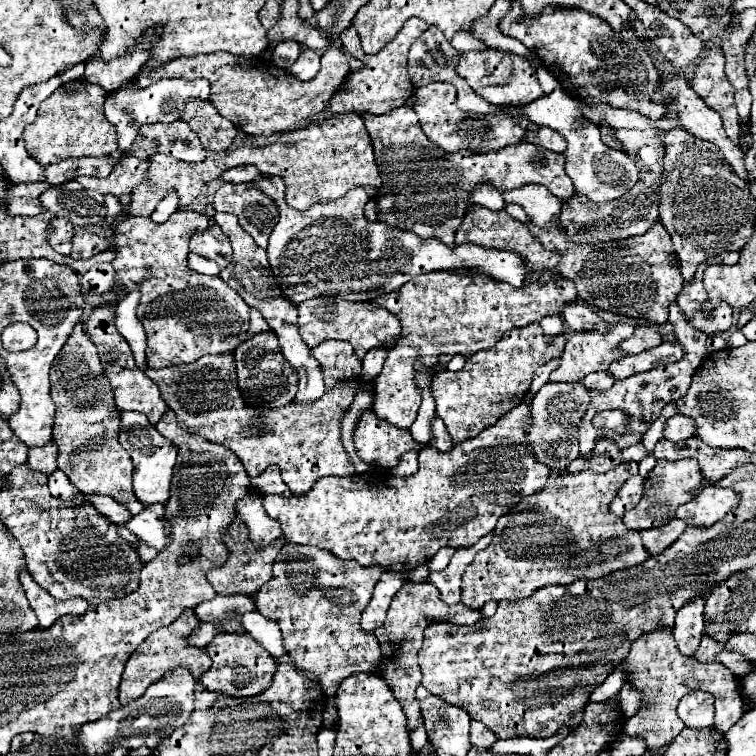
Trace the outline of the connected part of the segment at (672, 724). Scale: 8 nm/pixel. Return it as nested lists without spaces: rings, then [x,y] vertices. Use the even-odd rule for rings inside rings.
[[[655,629],[651,633],[643,633],[629,649],[627,657],[619,663],[619,669],[623,671],[627,683],[631,683],[643,697],[641,709],[627,719],[625,733],[643,737],[647,741],[647,747],[661,747],[669,745],[681,731],[683,731],[683,721],[677,717],[677,703],[681,697],[689,691],[703,689],[715,695],[715,717],[714,727],[727,733],[735,721],[743,715],[743,699],[739,693],[739,679],[725,667],[717,663],[699,663],[695,657],[687,657],[677,649],[673,629]]]

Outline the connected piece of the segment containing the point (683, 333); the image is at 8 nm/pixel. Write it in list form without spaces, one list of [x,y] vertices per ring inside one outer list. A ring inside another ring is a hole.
[[[671,303],[669,307],[669,321],[673,325],[673,331],[675,331],[675,337],[680,344],[683,344],[685,349],[685,355],[681,361],[677,361],[675,365],[667,365],[667,367],[655,367],[647,373],[637,373],[635,377],[627,377],[627,379],[617,380],[615,384],[605,391],[591,391],[591,393],[611,393],[611,395],[594,395],[592,398],[593,405],[589,405],[589,410],[585,413],[583,421],[579,426],[579,435],[581,437],[581,457],[589,457],[591,451],[595,449],[595,441],[597,441],[597,431],[593,429],[591,425],[591,419],[596,414],[610,409],[621,409],[624,413],[627,413],[628,428],[627,433],[624,435],[617,435],[616,433],[607,432],[607,437],[613,437],[619,450],[628,448],[629,446],[642,441],[643,435],[650,428],[651,424],[657,417],[659,417],[659,411],[663,405],[667,405],[669,401],[677,401],[679,397],[683,397],[691,385],[691,375],[695,373],[695,369],[699,367],[699,363],[703,361],[703,357],[707,357],[707,349],[705,349],[705,341],[707,341],[707,335],[703,331],[697,331],[693,329],[681,309],[677,307],[677,303]]]

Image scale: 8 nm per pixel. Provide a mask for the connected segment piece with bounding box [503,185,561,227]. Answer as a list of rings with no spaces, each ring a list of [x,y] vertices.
[[[523,185],[523,189],[511,189],[503,193],[503,199],[507,203],[521,205],[531,221],[539,227],[547,225],[561,211],[561,201],[541,185]]]

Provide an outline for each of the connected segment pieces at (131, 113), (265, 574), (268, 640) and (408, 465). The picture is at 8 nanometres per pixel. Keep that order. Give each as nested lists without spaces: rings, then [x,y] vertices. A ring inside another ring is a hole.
[[[163,79],[159,83],[149,85],[147,89],[139,89],[139,91],[113,91],[107,95],[105,99],[105,117],[109,123],[113,123],[117,127],[117,143],[119,143],[119,151],[121,151],[121,159],[129,157],[129,147],[133,145],[133,139],[139,131],[141,125],[145,123],[157,123],[157,121],[175,121],[181,115],[181,109],[175,111],[175,105],[181,105],[191,99],[191,97],[201,97],[201,99],[209,99],[209,87],[211,83],[207,79],[195,79],[195,81],[179,81],[179,79]],[[169,103],[171,111],[165,111],[163,105]]]
[[[239,515],[235,517],[235,521],[227,529],[227,533],[223,535],[223,541],[229,547],[229,559],[225,565],[221,565],[217,569],[209,569],[207,579],[215,587],[215,591],[221,595],[237,595],[239,593],[239,595],[251,597],[255,591],[261,589],[261,585],[265,585],[271,579],[271,565],[275,561],[275,555],[283,547],[283,543],[273,543],[263,549],[251,549],[249,541],[247,541],[247,527]]]
[[[259,611],[239,613],[239,619],[241,619],[243,629],[247,633],[251,633],[277,661],[287,655],[287,651],[283,649],[283,639],[281,639],[281,633],[279,633],[279,625],[275,625],[275,621],[265,619]]]
[[[407,451],[407,453],[401,457],[399,465],[391,469],[391,473],[393,473],[393,475],[399,475],[399,477],[413,475],[415,471],[417,471],[417,453],[415,453],[415,451]]]

